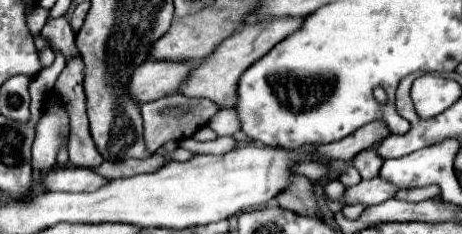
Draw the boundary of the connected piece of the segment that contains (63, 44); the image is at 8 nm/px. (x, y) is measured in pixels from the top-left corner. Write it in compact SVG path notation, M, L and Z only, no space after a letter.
M65 16L53 19L49 21L43 31L41 31L41 37L47 37L63 55L65 59L73 59L73 55L79 55L77 47L75 47L75 33L71 29L71 25L67 23Z

